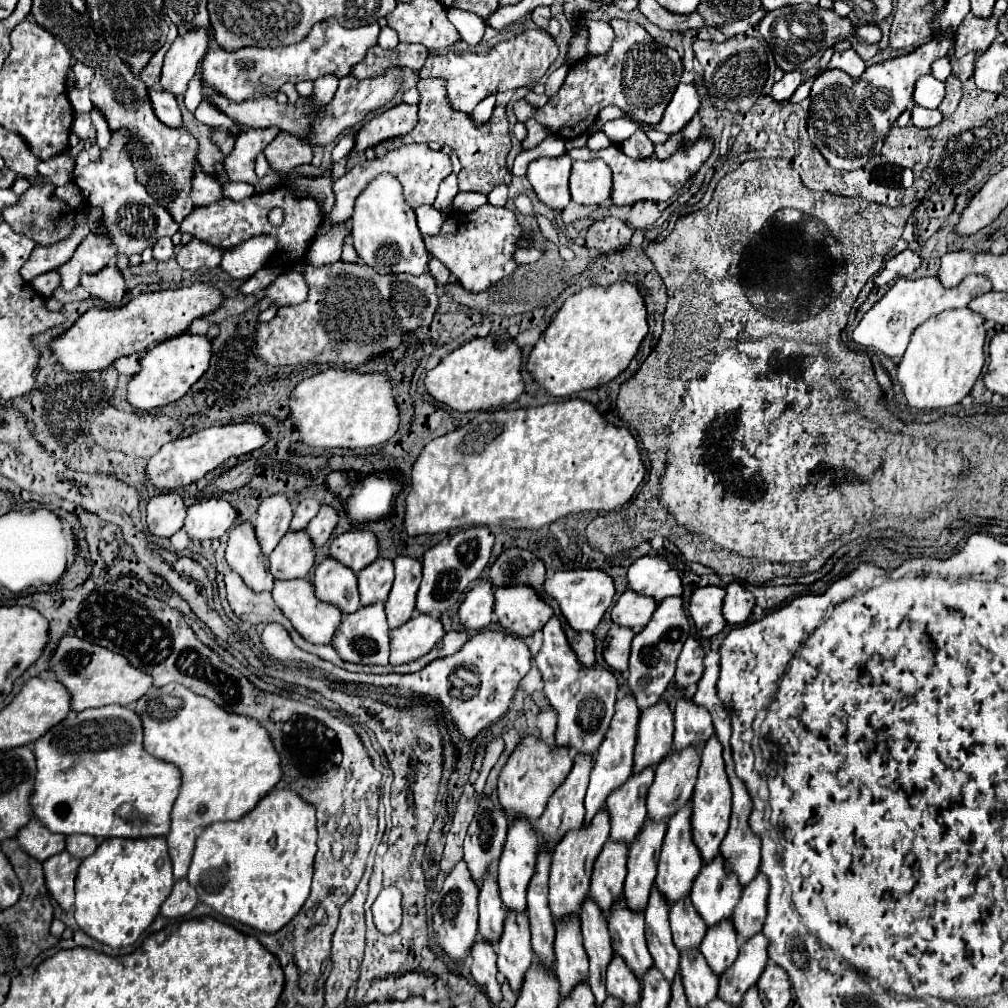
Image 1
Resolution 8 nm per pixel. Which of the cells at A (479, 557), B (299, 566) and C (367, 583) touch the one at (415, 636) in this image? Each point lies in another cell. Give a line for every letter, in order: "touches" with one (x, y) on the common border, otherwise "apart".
A: touches (427, 614)
B: apart
C: apart

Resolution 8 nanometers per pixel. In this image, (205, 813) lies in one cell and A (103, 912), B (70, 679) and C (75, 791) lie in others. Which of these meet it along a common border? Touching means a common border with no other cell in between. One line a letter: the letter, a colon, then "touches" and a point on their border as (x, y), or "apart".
A: touches (170, 857)
B: touches (141, 697)
C: touches (161, 760)

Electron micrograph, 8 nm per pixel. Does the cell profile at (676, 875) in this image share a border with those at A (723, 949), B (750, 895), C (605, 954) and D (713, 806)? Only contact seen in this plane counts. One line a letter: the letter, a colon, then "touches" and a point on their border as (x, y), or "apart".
A: apart
B: apart
C: apart
D: touches (691, 835)

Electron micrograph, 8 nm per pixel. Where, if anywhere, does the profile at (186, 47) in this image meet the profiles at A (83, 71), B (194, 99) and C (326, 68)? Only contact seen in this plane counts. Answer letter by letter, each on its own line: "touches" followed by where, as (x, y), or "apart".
A: apart
B: touches (191, 78)
C: touches (206, 51)

